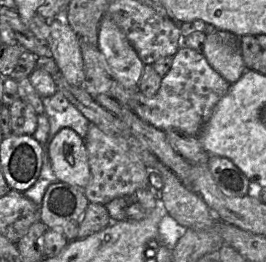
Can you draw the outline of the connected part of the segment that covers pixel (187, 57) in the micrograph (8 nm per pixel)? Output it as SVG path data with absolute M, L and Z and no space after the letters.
M182 44L173 56L172 66L162 78L157 93L147 97L137 89L130 100L130 109L141 120L164 132L178 129L190 136L198 136L229 88L230 84L209 65L201 51Z

